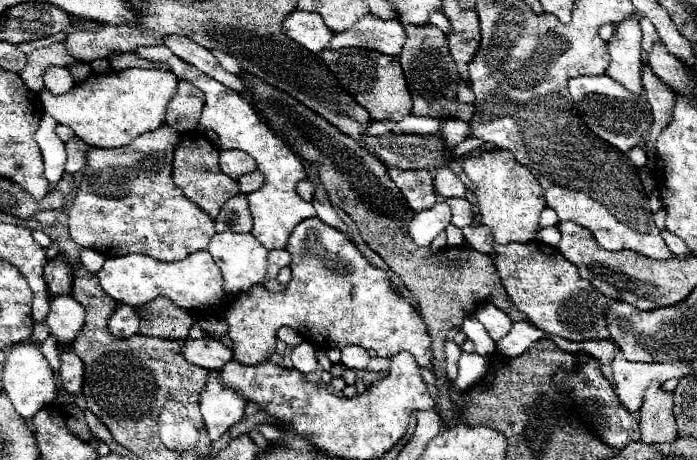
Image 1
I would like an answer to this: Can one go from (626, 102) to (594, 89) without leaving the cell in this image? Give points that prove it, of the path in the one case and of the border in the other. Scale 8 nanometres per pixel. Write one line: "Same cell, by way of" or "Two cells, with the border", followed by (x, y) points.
Same cell, by way of (625, 95)

